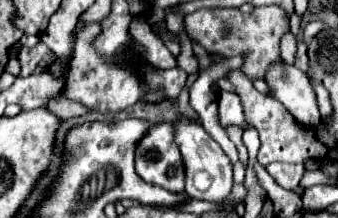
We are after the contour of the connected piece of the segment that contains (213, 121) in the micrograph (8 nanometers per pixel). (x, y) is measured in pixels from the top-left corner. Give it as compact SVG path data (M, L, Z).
M238 55L226 58L222 62L211 65L208 69L201 69L199 77L195 79L195 83L189 87L189 95L191 95L191 105L193 109L199 113L201 117L201 125L207 129L207 133L221 145L221 149L225 151L225 155L231 159L231 163L237 163L237 149L231 143L231 139L227 137L225 129L221 129L219 125L219 111L217 111L217 97L211 91L211 85L224 77L225 72L229 69L238 69L244 62L244 55Z

